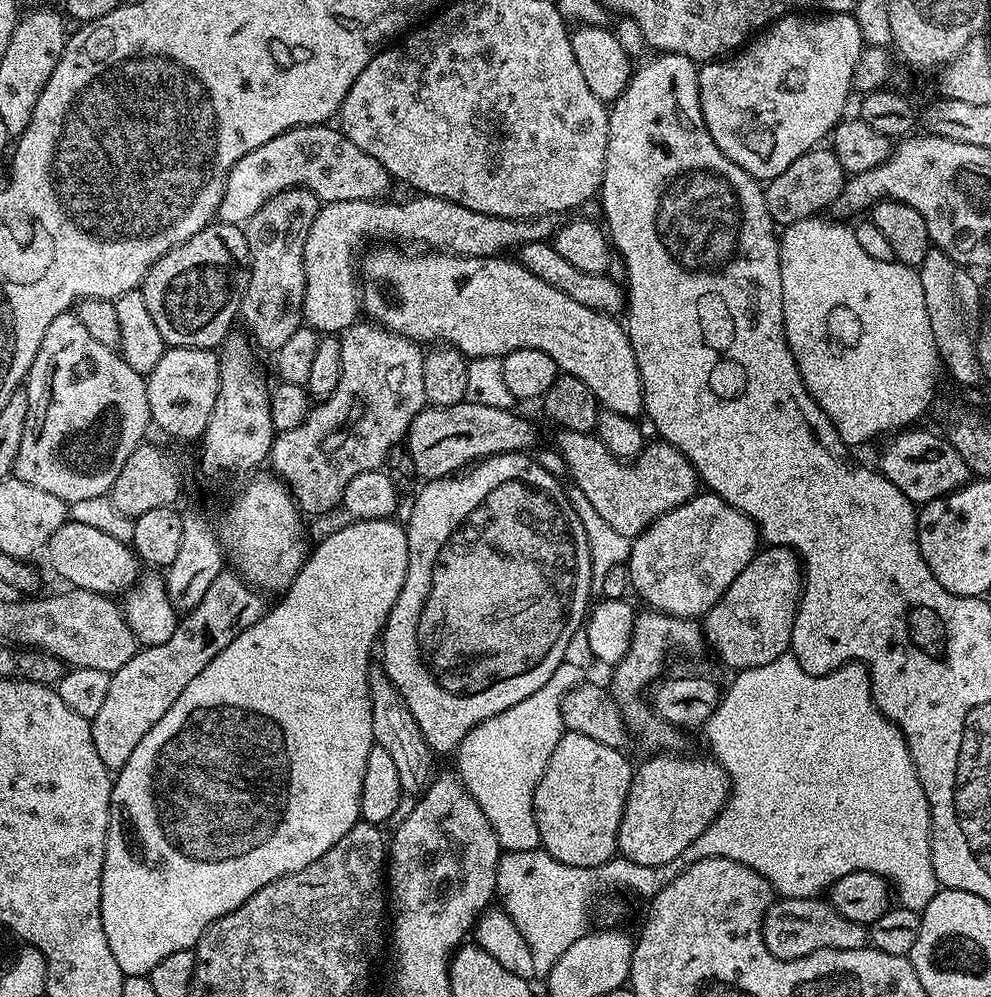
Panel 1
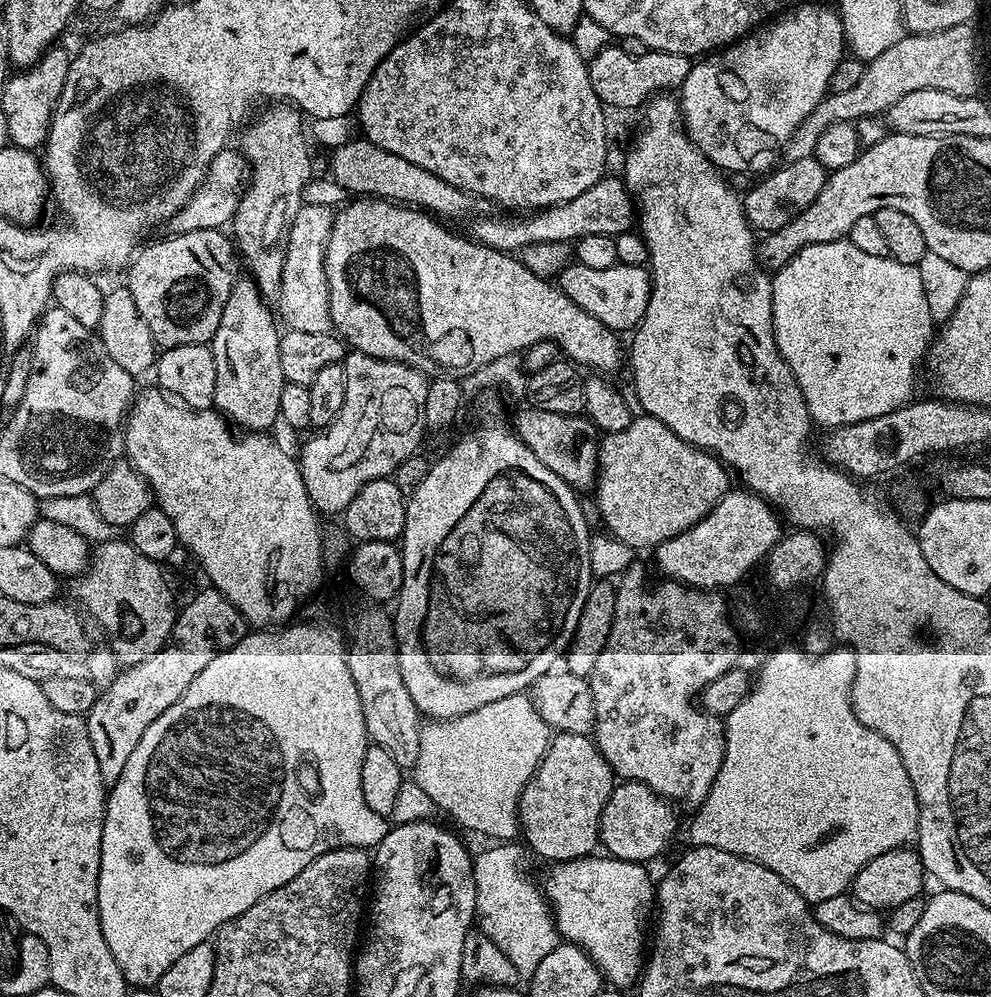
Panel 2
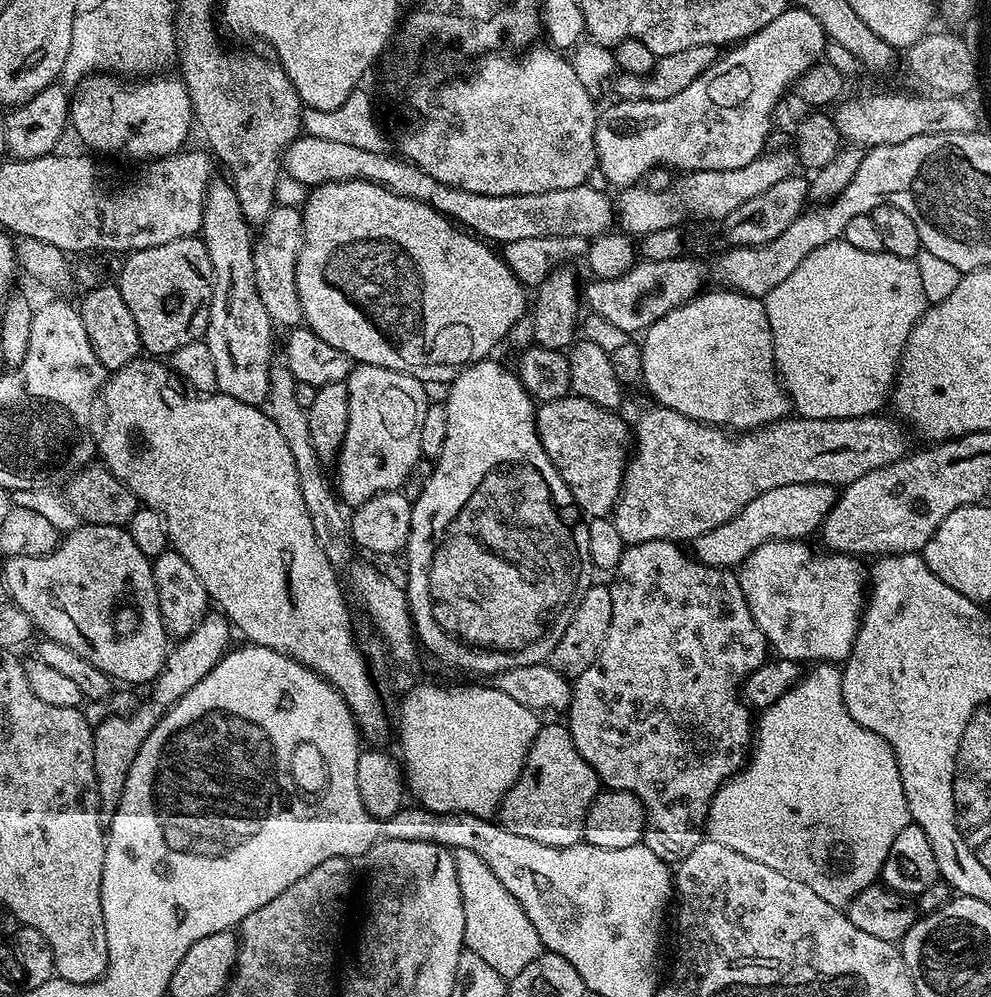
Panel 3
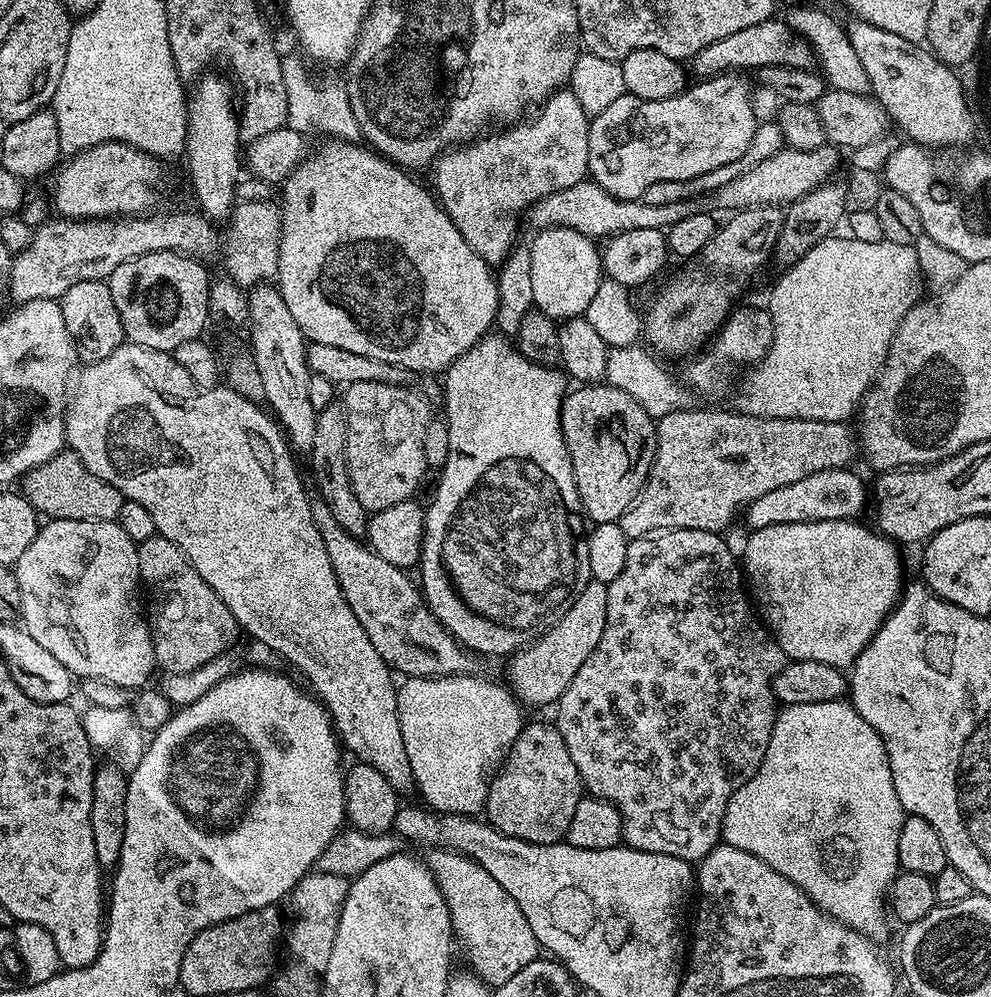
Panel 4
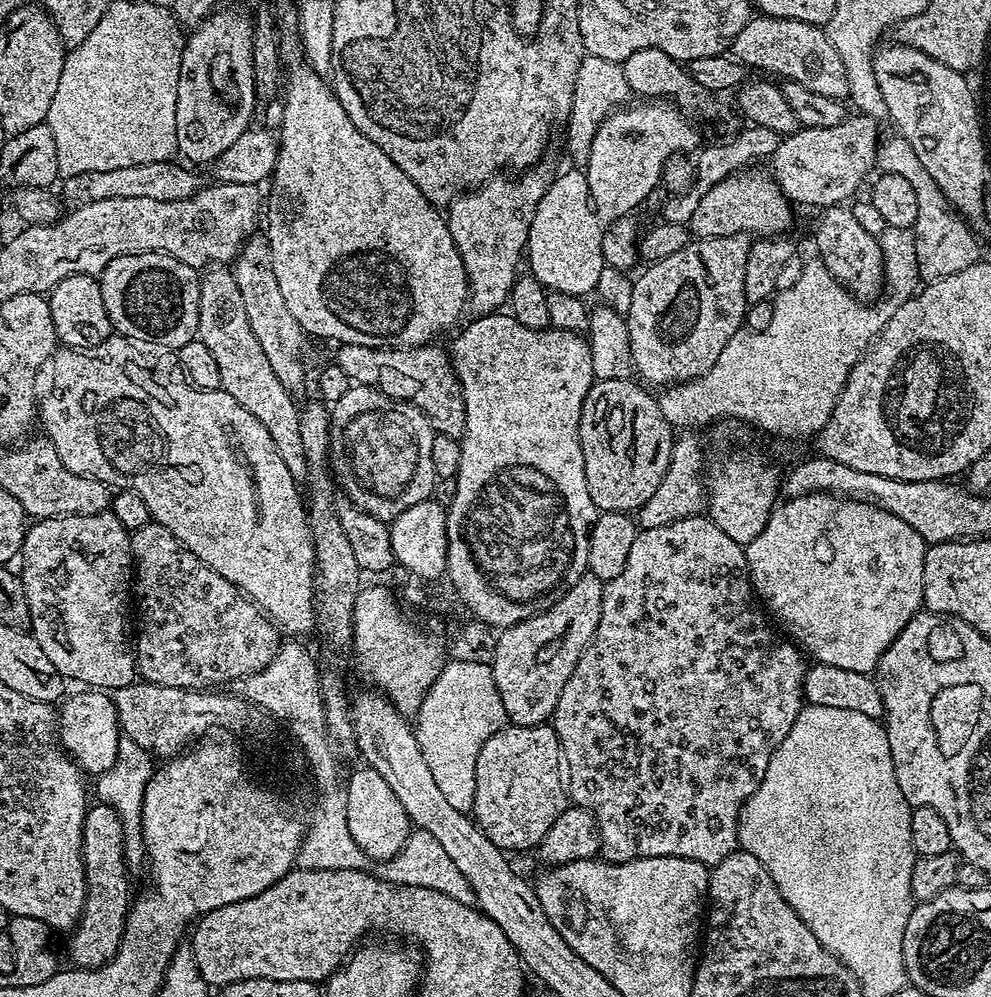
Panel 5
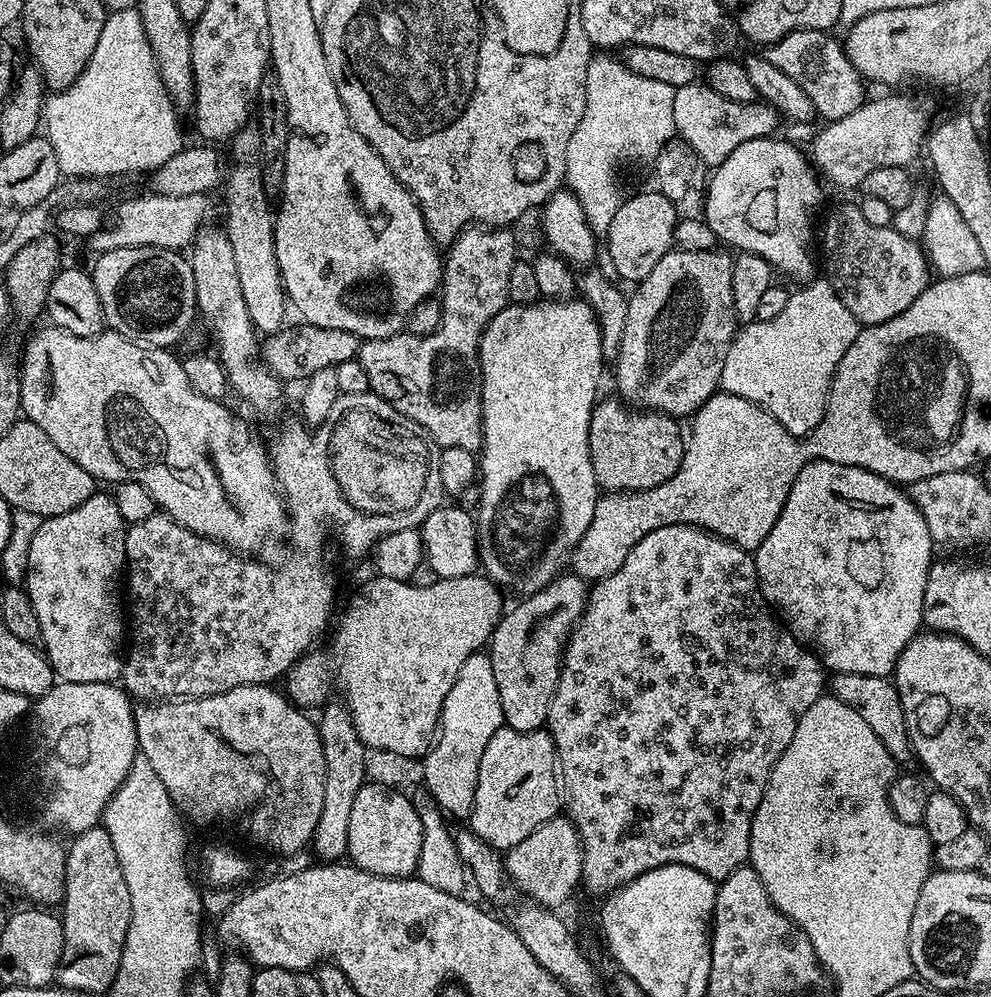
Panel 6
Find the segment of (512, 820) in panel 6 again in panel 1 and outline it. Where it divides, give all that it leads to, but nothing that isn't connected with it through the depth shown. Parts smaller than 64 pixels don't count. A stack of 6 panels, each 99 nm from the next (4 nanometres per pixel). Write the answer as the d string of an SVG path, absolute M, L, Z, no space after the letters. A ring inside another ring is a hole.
M565 731L534 790L540 848L569 866L598 867L617 855L616 839L634 771L621 749Z

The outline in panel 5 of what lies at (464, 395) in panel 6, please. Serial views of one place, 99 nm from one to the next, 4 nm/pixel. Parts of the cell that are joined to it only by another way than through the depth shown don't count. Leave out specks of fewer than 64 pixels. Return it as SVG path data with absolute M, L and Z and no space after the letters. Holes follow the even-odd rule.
M536 166L519 174L497 174L492 179L485 180L480 187L465 192L463 196L456 197L447 205L446 219L450 238L454 238L454 246L458 246L458 254L462 258L462 266L468 279L470 308L473 308L476 314L491 314L507 305L512 284L518 275L516 267L519 266L520 260L522 264L526 256L530 224L550 181L549 174L544 173L542 169L543 167ZM340 344L334 363L342 366L357 385L377 388L395 400L413 404L432 424L432 431L441 436L464 435L466 410L462 386L456 377L449 353L437 346L423 348L371 348L357 344Z

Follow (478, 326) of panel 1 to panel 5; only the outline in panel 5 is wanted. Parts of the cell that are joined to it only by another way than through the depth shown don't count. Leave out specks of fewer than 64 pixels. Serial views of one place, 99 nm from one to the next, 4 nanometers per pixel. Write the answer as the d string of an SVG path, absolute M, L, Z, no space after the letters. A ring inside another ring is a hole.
M301 62L292 73L286 76L286 93L283 95L284 117L278 127L278 143L280 154L276 169L270 177L272 193L266 196L266 220L268 216L268 229L266 235L268 245L274 254L274 275L278 278L278 287L282 289L282 298L298 318L298 326L309 337L321 336L324 340L336 340L340 344L357 344L358 346L370 346L371 348L423 348L433 343L432 336L440 336L443 332L451 333L457 327L456 319L460 311L469 303L468 279L466 270L462 266L462 258L458 254L458 246L454 246L454 238L450 238L448 221L442 215L441 209L410 182L410 178L342 110L342 102L338 102L336 93L332 90L331 83L326 82L321 73L312 71L307 63Z

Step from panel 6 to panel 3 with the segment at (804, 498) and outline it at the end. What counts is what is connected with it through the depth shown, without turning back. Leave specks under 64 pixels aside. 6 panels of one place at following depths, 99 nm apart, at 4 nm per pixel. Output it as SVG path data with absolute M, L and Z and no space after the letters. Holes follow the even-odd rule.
M771 540L758 546L739 565L746 606L750 606L750 614L767 638L769 649L781 660L843 662L852 652L866 603L866 568L856 561L859 559L855 555L819 551L815 552L804 540Z

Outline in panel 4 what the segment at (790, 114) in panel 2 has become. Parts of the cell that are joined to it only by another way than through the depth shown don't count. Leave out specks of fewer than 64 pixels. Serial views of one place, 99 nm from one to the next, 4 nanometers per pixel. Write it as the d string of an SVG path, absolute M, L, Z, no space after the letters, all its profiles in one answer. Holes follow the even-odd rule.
M725 74L723 76L710 76L696 82L696 85L688 86L683 92L676 96L664 97L658 101L648 101L642 98L634 97L629 94L623 94L615 98L614 102L602 110L597 116L591 117L588 126L588 176L596 182L602 190L606 190L616 199L637 200L639 201L649 185L654 182L670 180L690 180L698 175L706 174L708 171L717 170L719 167L726 166L727 163L733 163L742 158L746 152L747 146L754 136L758 125L756 118L756 108L752 105L752 92L748 89L748 84L743 80L740 74Z

